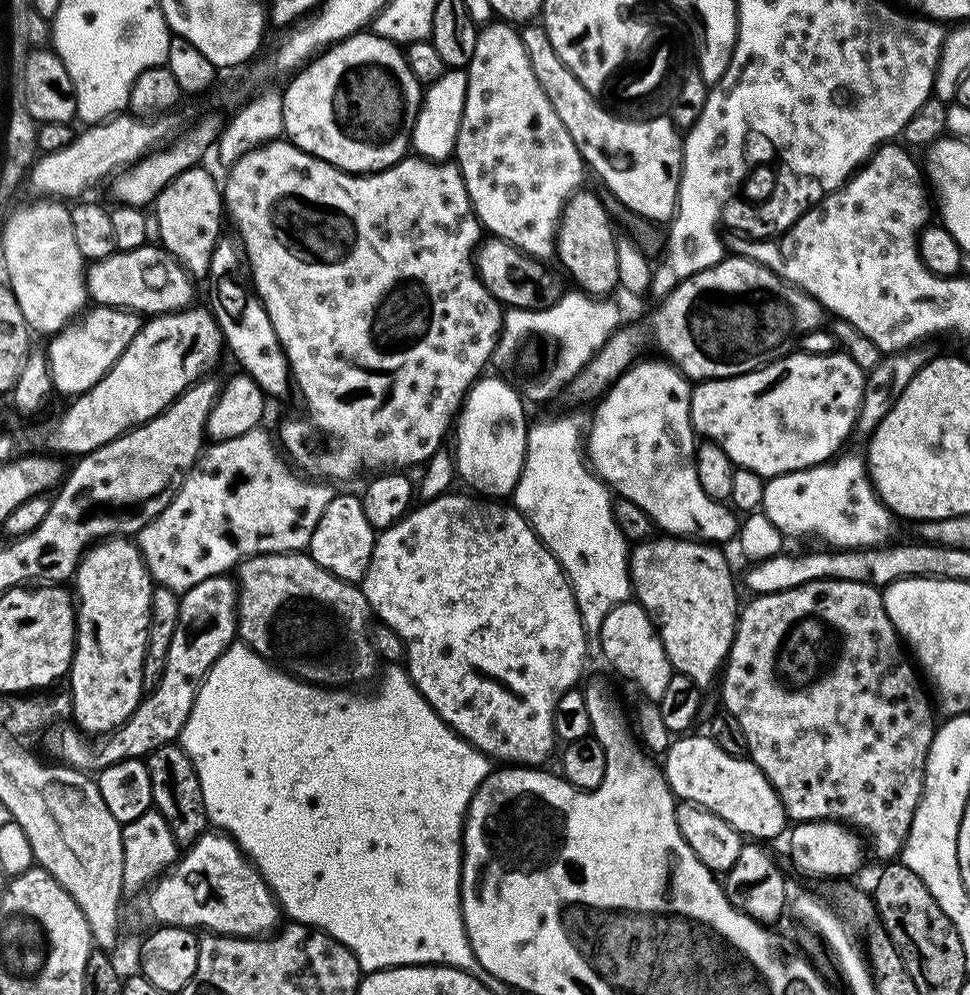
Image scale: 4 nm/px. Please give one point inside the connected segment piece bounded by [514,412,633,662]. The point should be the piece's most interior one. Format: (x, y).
(570, 509)

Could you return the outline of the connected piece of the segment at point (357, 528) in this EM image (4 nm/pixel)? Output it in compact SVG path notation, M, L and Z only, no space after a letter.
M336 494L333 495L330 506L322 510L322 518L318 518L318 526L314 526L314 534L306 552L314 562L318 562L318 566L322 566L322 570L345 580L347 584L359 585L370 566L377 535L377 529L372 528L366 519L359 495Z

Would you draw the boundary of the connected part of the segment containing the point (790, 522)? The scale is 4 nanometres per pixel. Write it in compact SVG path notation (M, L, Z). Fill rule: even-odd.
M844 455L815 468L773 476L765 483L760 508L785 537L816 535L832 550L879 548L892 540L894 517L874 490L865 457Z

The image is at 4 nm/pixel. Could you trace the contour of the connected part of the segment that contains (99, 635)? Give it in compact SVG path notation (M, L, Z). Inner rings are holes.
M118 535L91 545L76 568L76 649L70 690L92 684L145 684L144 659L154 581L139 547L128 540L131 539Z

